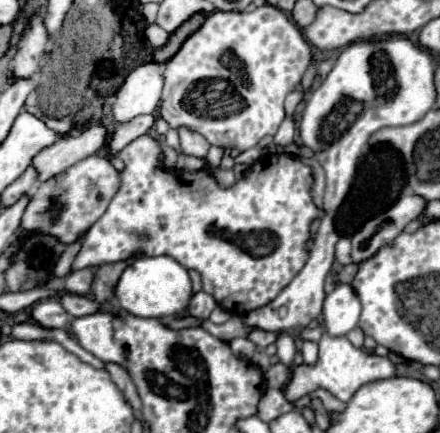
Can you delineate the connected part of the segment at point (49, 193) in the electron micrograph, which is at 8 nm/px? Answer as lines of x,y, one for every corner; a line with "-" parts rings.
91,155
71,165
61,175
37,185
37,191
35,195
31,195
31,203
27,205
25,215
21,219
21,227
27,233
49,233
59,237
63,243
73,243
105,213
117,189
119,173
113,169
109,159

